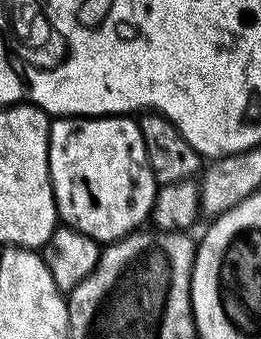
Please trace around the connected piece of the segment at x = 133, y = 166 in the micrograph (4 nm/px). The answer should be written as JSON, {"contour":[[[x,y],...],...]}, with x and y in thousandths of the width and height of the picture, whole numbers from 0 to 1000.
{"contour":[[[230,342],[184,389],[184,504],[215,581],[215,628],[249,667],[284,673],[364,714],[448,714],[571,652],[598,596],[605,540],[575,507],[559,425],[536,363],[506,342]]]}

